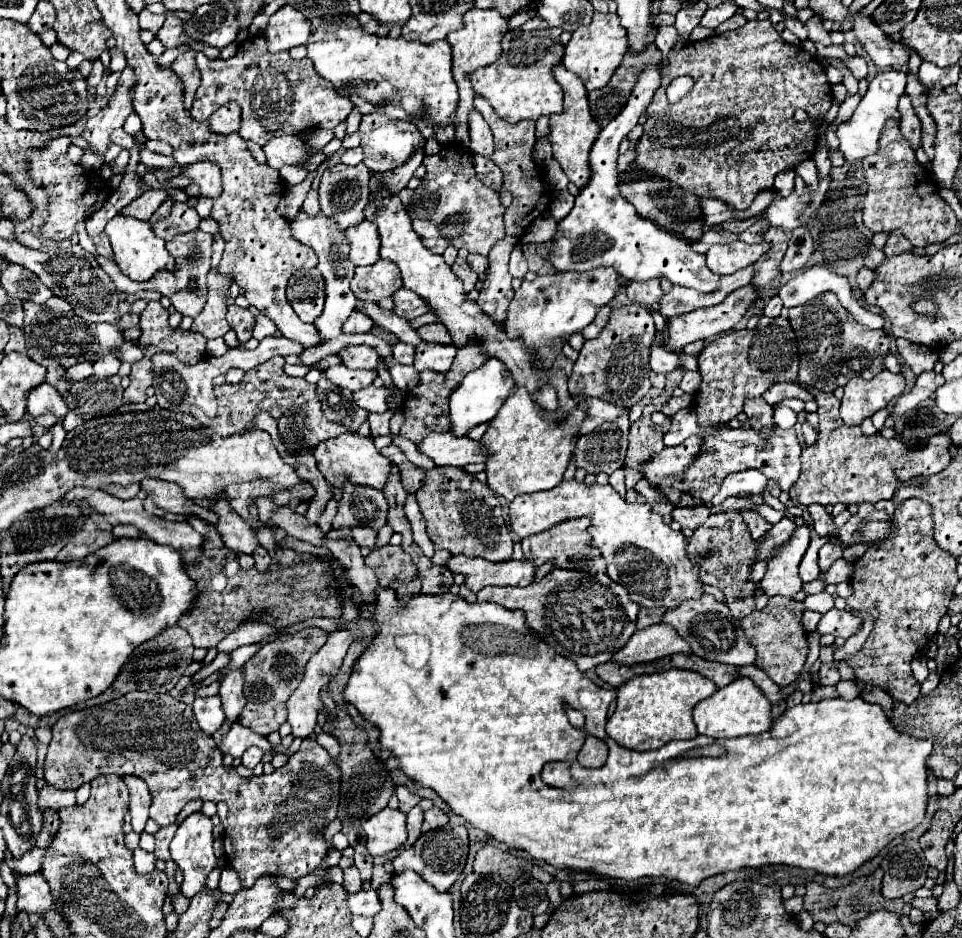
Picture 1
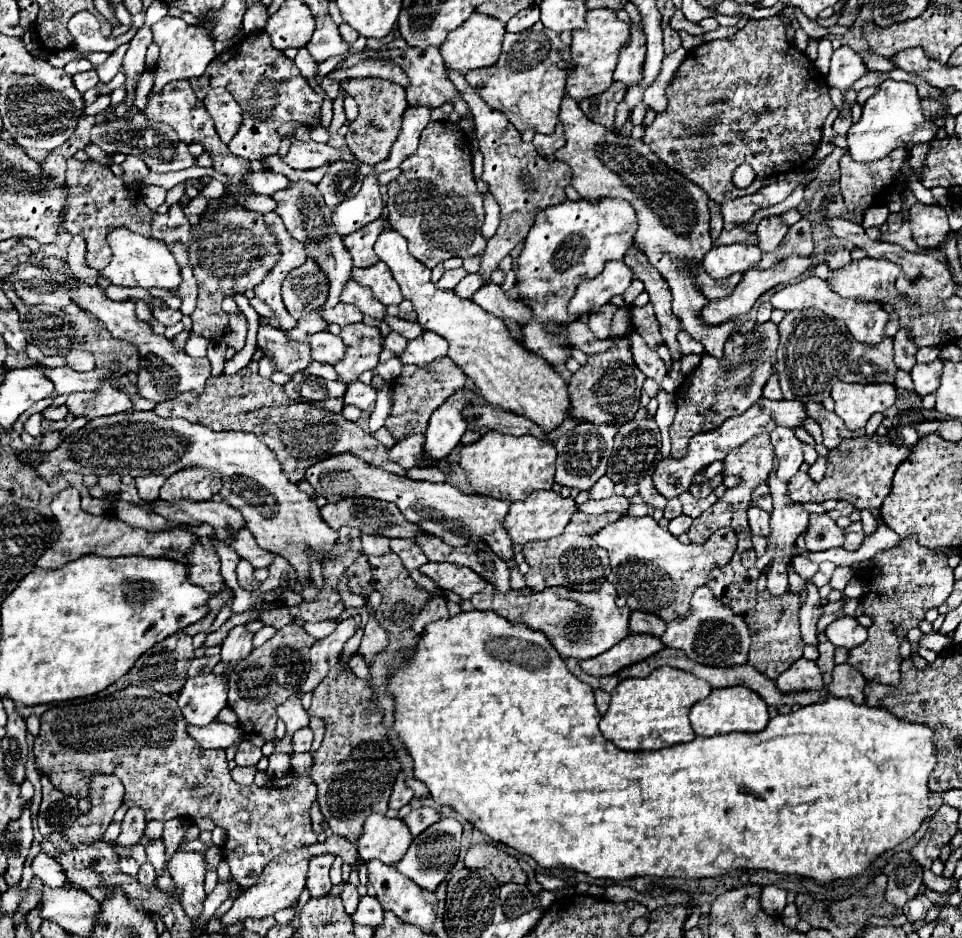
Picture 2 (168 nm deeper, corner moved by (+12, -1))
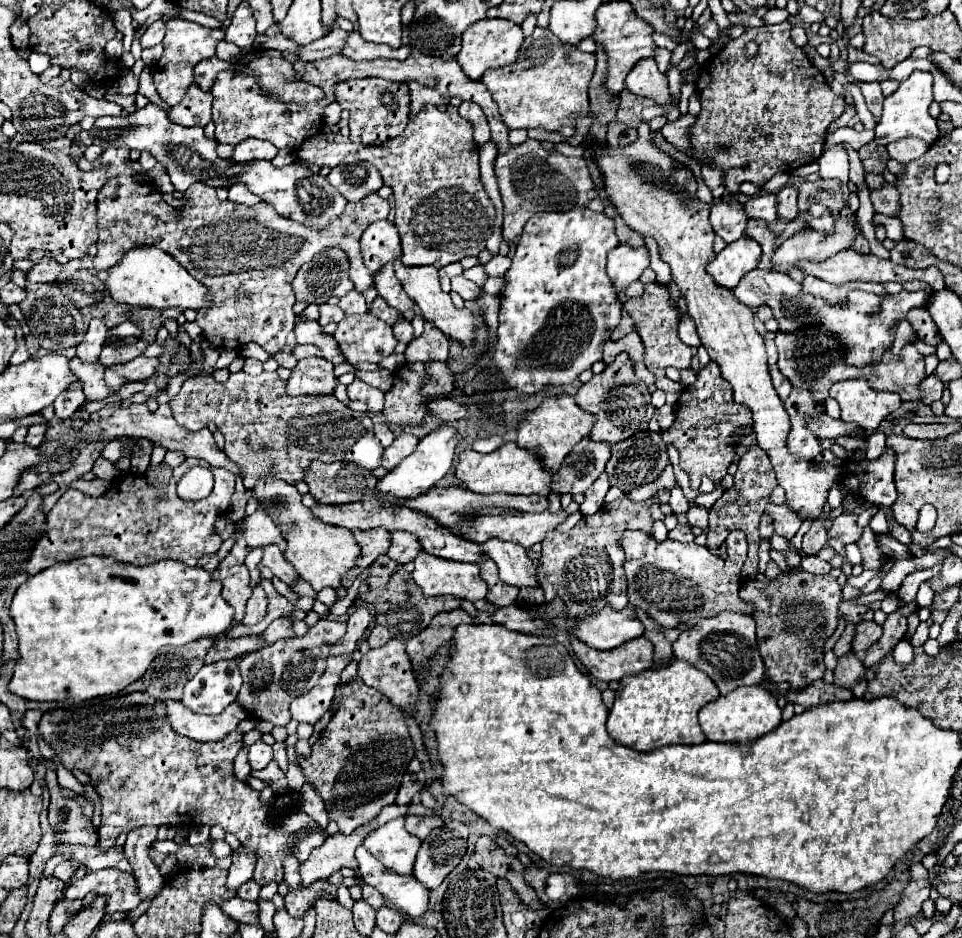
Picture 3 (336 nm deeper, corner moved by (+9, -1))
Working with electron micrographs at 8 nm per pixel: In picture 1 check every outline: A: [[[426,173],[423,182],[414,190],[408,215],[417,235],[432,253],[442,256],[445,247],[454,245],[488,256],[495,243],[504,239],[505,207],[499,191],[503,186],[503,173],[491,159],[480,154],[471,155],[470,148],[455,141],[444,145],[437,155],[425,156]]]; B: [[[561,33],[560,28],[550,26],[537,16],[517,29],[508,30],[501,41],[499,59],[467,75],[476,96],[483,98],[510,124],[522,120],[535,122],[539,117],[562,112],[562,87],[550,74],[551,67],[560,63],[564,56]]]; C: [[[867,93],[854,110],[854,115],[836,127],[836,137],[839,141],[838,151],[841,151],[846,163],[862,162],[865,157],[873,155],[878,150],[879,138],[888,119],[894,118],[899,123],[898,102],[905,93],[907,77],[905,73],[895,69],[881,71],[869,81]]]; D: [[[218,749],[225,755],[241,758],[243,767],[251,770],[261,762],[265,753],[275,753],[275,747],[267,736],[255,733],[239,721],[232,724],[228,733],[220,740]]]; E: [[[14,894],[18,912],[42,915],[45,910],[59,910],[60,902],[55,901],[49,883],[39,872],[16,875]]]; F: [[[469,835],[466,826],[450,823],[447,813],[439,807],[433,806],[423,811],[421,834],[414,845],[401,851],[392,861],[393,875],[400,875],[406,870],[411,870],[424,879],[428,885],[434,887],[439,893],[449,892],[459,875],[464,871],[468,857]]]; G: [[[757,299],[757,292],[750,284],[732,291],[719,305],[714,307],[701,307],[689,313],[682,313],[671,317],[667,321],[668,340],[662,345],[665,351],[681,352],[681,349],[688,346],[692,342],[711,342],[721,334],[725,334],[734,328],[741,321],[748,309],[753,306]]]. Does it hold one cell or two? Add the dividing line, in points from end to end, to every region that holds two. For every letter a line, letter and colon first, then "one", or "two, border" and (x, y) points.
A: two, border (474, 156), (472, 164), (475, 175), (486, 186), (497, 192)
B: one
C: one
D: two, border (264, 753), (257, 746), (253, 745), (241, 757)
E: one
F: two, border (449, 823), (435, 828), (421, 833)
G: one

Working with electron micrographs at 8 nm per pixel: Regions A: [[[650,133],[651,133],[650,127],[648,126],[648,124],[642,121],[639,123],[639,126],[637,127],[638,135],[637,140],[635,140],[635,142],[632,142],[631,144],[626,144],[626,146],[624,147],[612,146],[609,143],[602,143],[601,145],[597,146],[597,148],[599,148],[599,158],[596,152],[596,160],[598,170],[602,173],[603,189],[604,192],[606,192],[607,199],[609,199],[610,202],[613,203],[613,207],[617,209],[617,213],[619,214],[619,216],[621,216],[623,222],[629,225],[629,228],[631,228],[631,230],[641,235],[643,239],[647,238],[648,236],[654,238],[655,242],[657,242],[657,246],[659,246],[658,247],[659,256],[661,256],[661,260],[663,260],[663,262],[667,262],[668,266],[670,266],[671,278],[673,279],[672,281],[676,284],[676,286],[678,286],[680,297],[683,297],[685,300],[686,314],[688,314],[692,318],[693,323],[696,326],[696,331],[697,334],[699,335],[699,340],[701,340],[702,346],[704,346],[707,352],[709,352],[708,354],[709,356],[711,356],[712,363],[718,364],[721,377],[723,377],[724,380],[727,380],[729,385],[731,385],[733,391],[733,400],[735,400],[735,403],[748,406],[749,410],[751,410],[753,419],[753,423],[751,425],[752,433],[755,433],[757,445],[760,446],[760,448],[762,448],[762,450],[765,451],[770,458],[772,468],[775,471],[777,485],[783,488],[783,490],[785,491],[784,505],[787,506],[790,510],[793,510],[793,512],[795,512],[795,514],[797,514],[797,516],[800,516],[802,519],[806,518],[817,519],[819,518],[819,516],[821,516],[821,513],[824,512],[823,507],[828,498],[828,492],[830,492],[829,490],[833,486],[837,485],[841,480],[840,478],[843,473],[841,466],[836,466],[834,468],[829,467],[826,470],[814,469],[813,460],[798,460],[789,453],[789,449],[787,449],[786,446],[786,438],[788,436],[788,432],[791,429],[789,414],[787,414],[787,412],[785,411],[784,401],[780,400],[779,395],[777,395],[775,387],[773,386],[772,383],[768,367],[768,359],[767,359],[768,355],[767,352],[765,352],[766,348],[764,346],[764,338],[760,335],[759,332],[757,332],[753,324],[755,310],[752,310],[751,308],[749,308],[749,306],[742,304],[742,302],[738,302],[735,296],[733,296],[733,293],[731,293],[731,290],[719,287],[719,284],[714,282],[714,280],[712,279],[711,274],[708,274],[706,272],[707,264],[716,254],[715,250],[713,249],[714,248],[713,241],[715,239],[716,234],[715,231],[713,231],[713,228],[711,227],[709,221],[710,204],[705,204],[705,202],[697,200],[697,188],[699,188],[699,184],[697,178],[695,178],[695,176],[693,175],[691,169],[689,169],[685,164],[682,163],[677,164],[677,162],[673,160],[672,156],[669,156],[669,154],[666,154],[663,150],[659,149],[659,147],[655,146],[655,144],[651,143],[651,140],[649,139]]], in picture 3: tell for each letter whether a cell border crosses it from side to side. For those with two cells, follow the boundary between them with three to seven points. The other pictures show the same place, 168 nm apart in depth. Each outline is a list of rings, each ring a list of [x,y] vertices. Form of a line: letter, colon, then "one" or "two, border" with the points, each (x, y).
A: one

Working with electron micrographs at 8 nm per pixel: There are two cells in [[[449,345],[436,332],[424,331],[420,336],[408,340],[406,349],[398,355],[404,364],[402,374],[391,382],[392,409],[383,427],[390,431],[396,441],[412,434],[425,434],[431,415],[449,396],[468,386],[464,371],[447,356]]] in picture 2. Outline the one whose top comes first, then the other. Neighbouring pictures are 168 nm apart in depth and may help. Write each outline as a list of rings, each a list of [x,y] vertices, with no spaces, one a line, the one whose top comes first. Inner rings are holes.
[[[424,331],[420,336],[408,340],[406,349],[398,355],[404,365],[425,366],[447,355],[449,345],[436,332]]]
[[[447,355],[425,366],[404,365],[402,374],[391,382],[392,409],[383,427],[390,431],[396,441],[412,434],[425,434],[431,415],[449,396],[468,386],[464,371]]]

